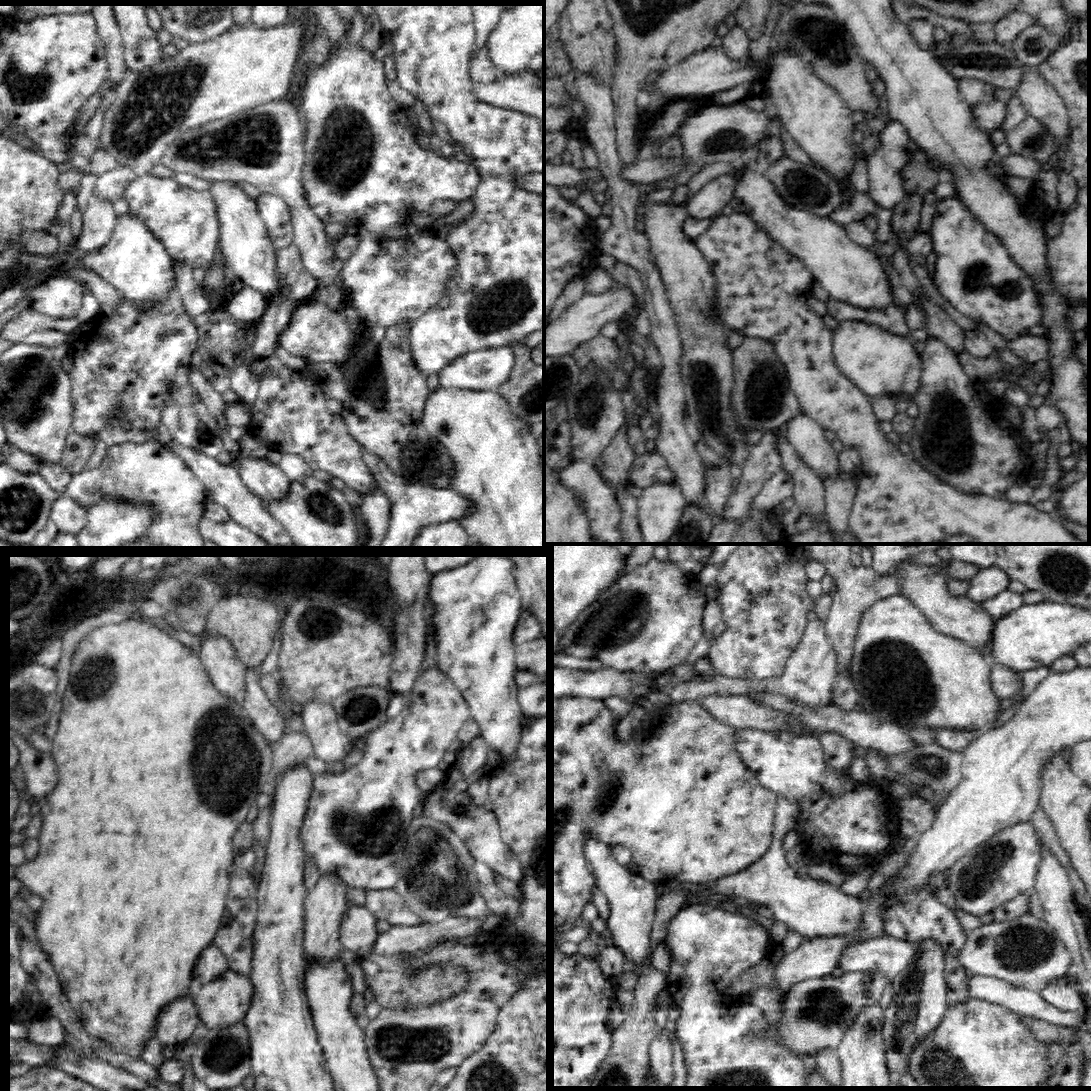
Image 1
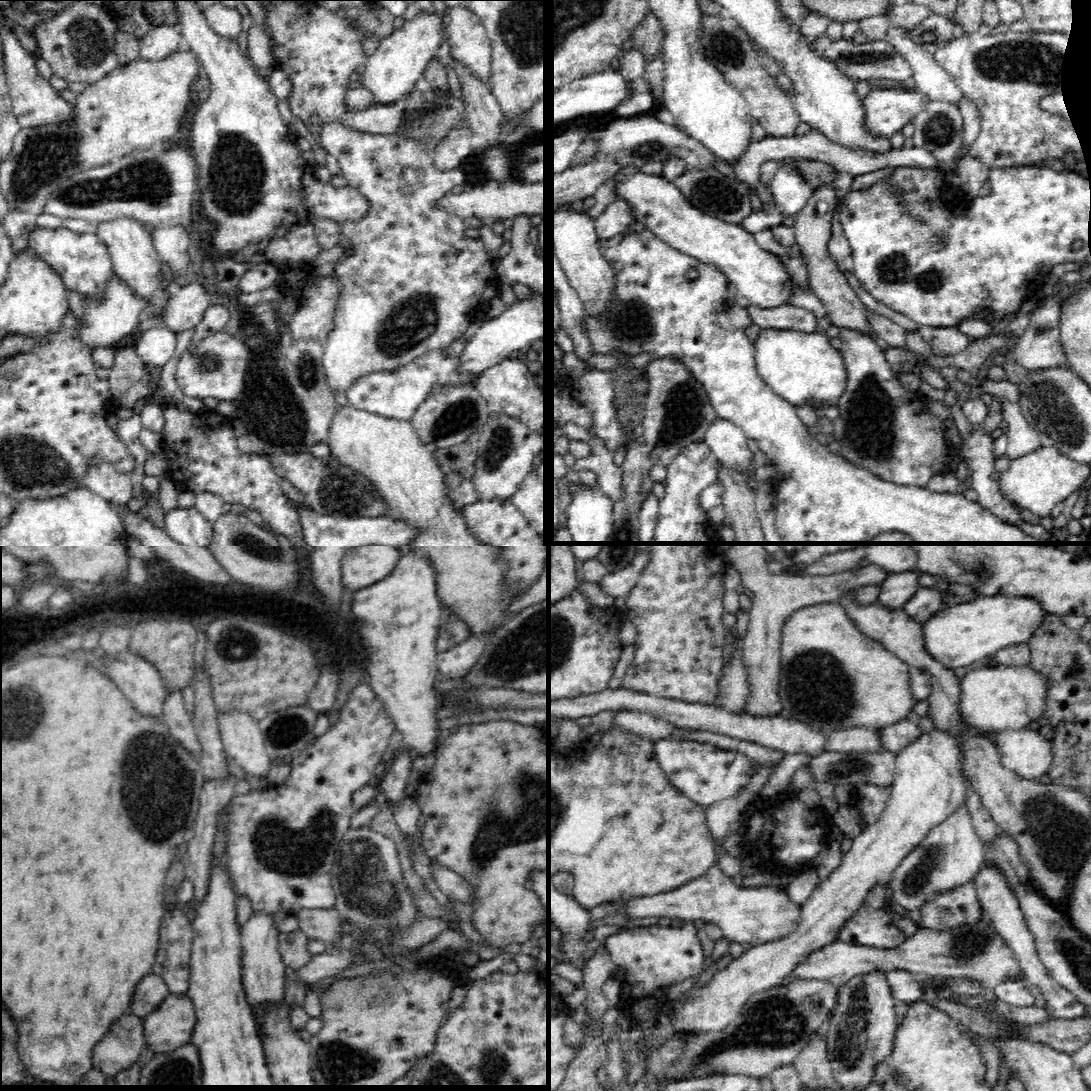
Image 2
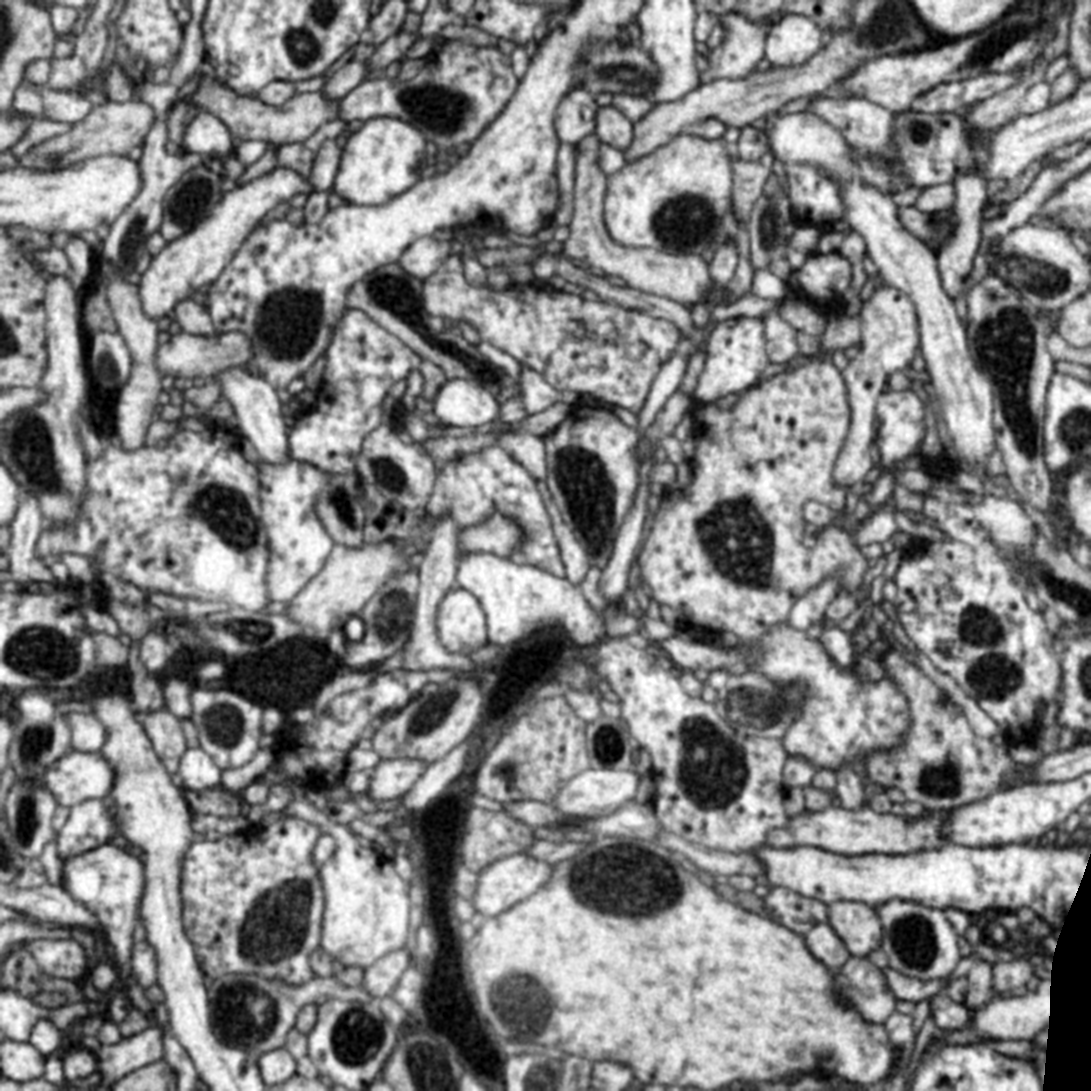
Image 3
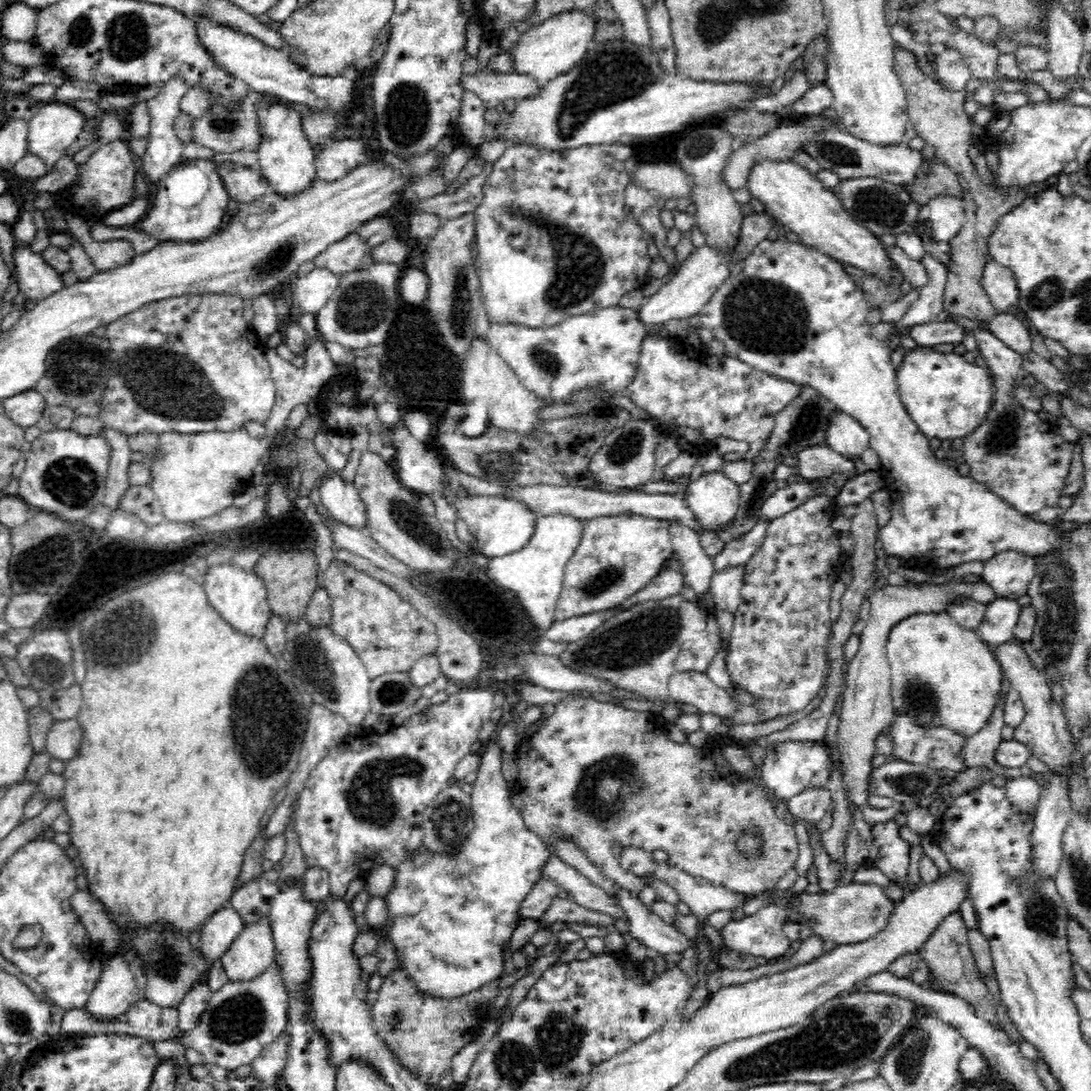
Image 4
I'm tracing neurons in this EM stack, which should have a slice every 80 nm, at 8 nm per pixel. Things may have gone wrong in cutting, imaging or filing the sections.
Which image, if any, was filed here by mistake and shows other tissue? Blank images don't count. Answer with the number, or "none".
none

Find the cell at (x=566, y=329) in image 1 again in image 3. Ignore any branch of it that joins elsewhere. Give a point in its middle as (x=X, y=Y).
(x=256, y=402)

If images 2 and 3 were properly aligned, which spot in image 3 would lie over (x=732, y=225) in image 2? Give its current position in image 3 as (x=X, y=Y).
(x=221, y=197)

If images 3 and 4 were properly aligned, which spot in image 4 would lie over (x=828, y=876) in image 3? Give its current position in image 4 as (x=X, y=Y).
(x=291, y=928)

